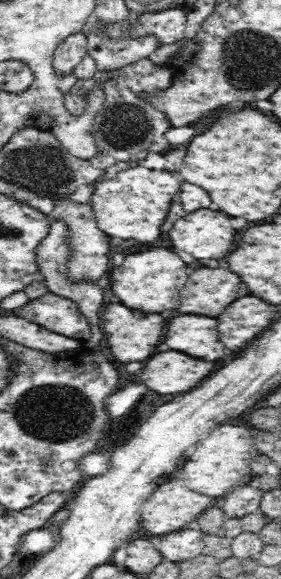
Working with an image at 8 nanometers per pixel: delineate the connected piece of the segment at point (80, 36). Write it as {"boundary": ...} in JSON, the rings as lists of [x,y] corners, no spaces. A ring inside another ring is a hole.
{"boundary":[[[83,31],[67,36],[54,52],[53,70],[60,76],[72,74],[75,66],[83,60],[84,54],[88,52],[87,45],[88,38]]]}

